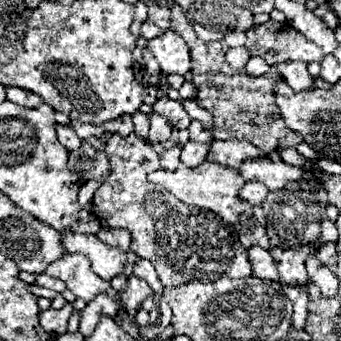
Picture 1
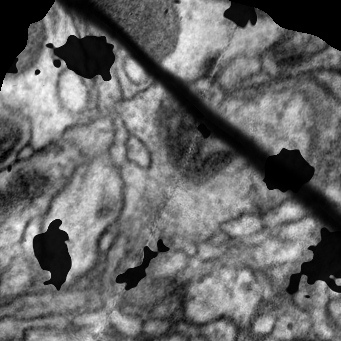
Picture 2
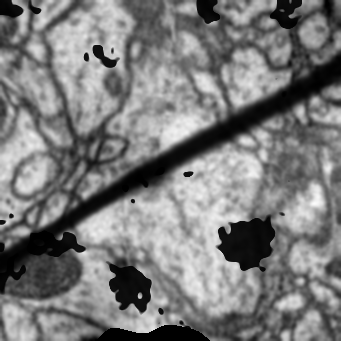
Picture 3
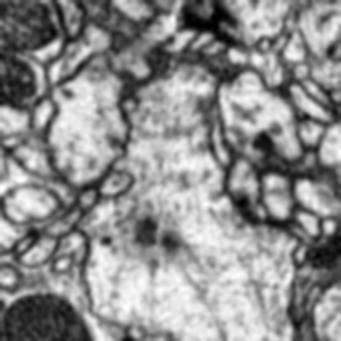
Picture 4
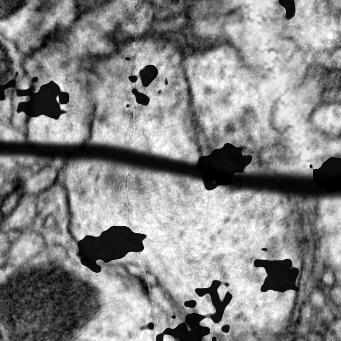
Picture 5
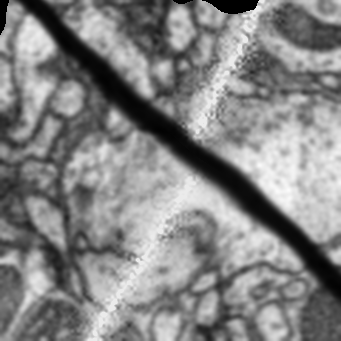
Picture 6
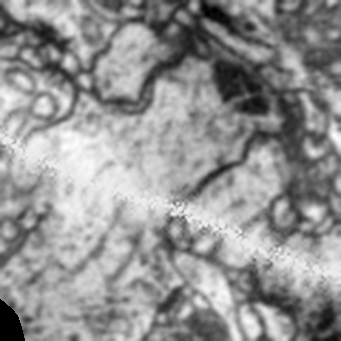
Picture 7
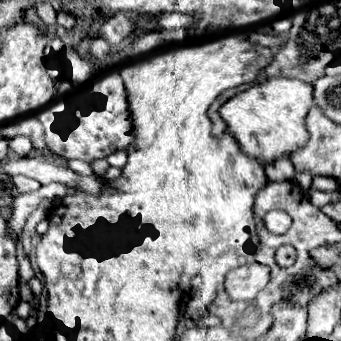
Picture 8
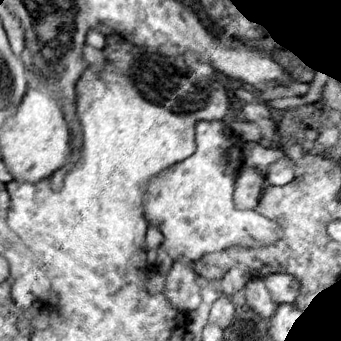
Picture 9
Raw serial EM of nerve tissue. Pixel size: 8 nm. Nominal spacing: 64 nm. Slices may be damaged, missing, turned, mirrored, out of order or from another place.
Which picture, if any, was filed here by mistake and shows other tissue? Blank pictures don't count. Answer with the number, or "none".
1

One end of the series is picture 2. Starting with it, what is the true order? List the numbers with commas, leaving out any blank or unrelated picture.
2, 3, 4, 5, 6, 7, 8, 9

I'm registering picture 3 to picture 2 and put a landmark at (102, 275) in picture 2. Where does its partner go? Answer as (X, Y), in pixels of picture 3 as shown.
(150, 26)

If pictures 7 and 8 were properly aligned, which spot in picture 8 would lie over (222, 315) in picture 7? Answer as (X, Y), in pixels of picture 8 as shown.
(3, 170)

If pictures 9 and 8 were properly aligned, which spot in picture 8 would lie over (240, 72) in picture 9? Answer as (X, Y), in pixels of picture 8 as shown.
(142, 2)

